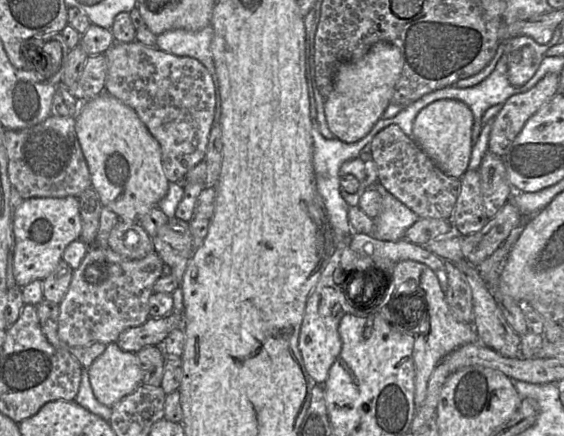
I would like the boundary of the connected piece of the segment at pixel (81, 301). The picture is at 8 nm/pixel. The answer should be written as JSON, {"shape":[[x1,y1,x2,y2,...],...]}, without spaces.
{"shape":[[90,246,80,266,73,271,69,289,59,304,58,337,67,345,82,347,96,342,108,345,117,342,126,329,144,324,149,319,149,298,154,293,156,281,163,275,167,266,154,250,141,260,122,257,109,248]]}

